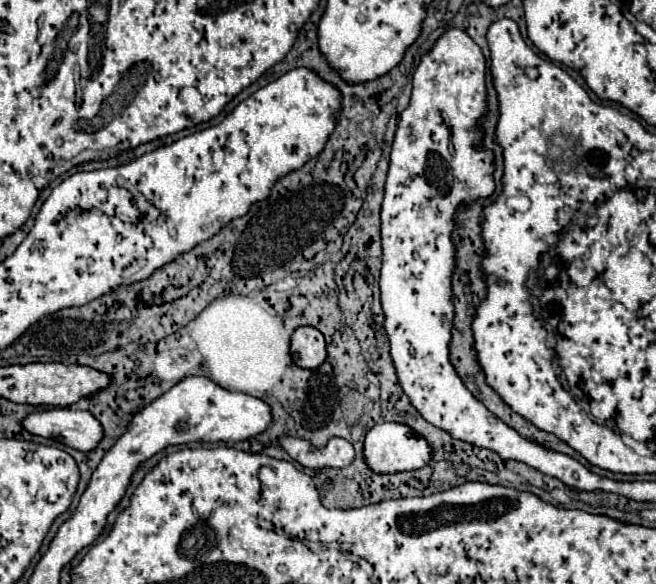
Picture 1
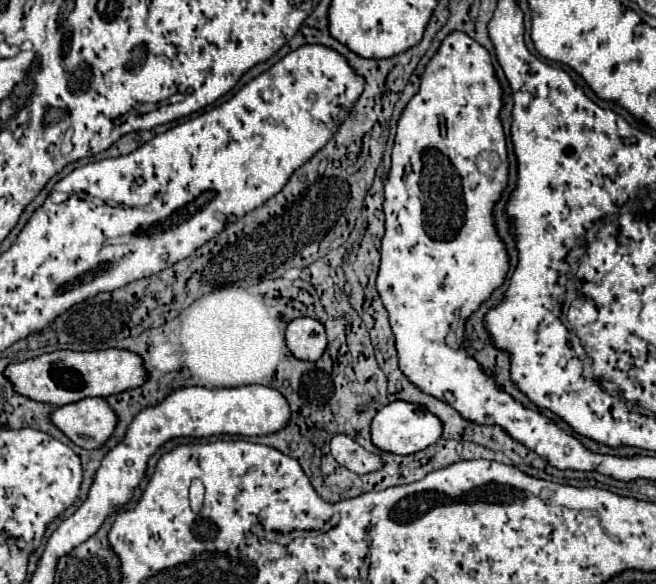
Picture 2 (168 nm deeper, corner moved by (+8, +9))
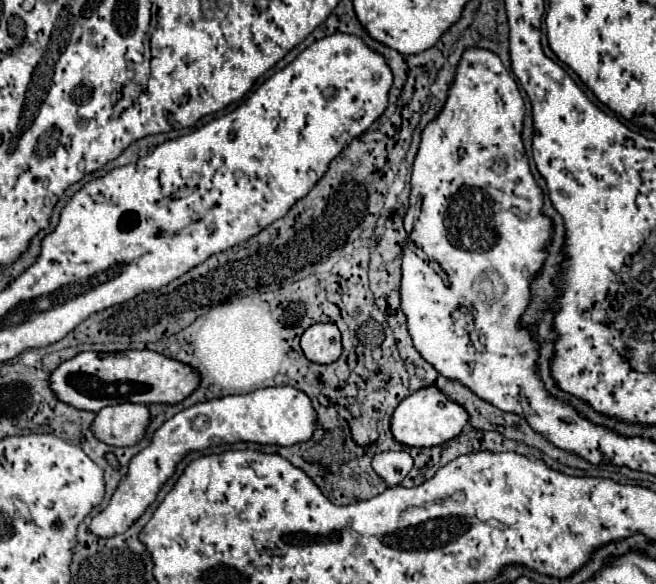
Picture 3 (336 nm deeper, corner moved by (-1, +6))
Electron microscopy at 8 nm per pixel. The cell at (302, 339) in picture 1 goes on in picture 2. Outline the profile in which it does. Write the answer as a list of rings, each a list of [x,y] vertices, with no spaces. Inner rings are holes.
[[[297,318],[287,326],[287,346],[295,358],[315,362],[327,348],[325,328],[315,318]]]

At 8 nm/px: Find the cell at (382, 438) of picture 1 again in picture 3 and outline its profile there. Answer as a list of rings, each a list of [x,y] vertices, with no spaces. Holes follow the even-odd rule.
[[[436,387],[420,389],[412,395],[408,395],[394,411],[390,421],[390,431],[394,439],[408,447],[436,447],[450,439],[454,439],[462,427],[468,423],[468,413],[448,397],[440,395]]]

